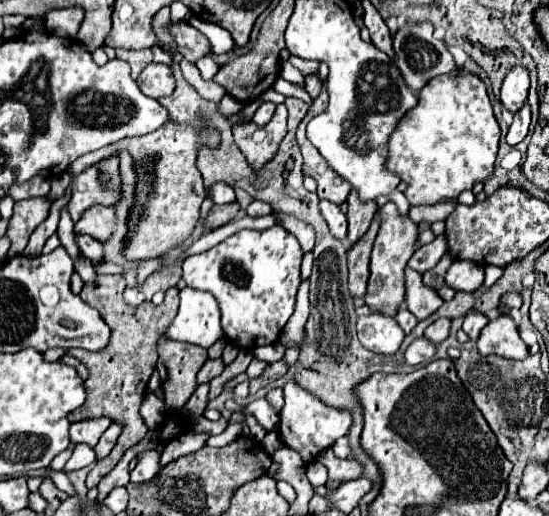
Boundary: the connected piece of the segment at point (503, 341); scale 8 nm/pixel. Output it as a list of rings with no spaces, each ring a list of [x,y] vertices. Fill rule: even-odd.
[[[510,315],[492,319],[476,341],[480,355],[500,355],[506,359],[524,359],[528,355],[526,343],[520,339],[516,323]]]

